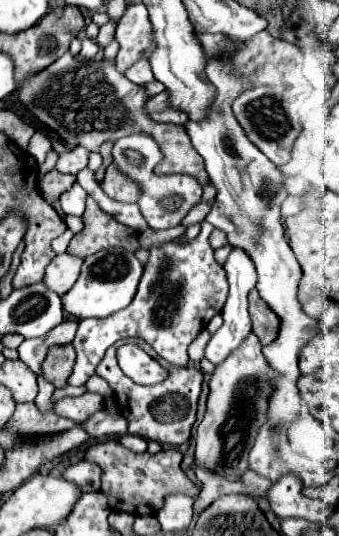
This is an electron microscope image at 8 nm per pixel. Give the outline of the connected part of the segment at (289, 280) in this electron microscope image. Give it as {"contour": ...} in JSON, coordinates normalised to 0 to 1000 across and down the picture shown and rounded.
{"contour":[[[619,112],[608,123],[608,138],[625,157],[643,164],[637,190],[619,201],[619,220],[602,228],[555,224],[543,235],[566,261],[566,272],[608,302],[608,321],[637,347],[637,377],[608,403],[608,410],[667,433],[673,455],[702,459],[732,470],[761,504],[761,549],[767,556],[820,586],[832,608],[820,616],[820,631],[779,646],[773,657],[808,690],[820,690],[820,720],[808,720],[808,743],[796,743],[796,791],[761,802],[749,828],[732,840],[732,877],[791,892],[796,899],[826,896],[838,884],[855,884],[855,828],[844,817],[844,802],[867,784],[867,765],[885,757],[885,735],[873,724],[885,690],[879,664],[897,642],[944,623],[938,597],[914,593],[885,563],[879,563],[879,530],[891,519],[891,500],[850,459],[838,422],[826,418],[826,381],[838,377],[838,325],[726,257],[720,243],[702,235],[684,190],[690,183],[737,164],[737,153],[714,146],[690,123],[661,119],[649,112]]]}

